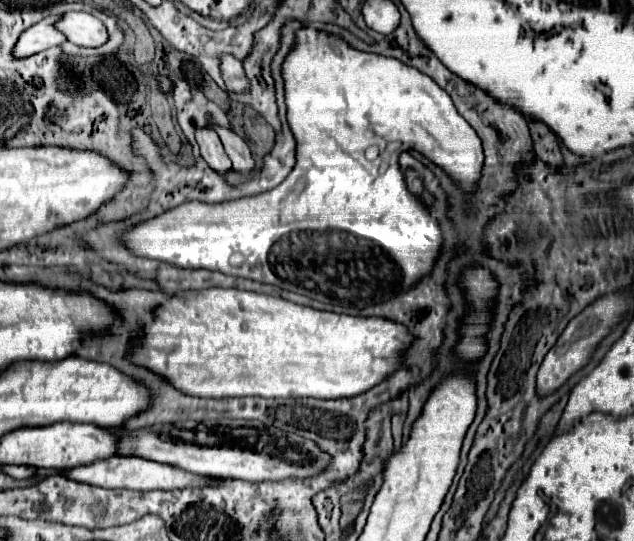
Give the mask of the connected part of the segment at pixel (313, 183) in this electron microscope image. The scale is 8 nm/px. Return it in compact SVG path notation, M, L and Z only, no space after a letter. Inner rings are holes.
M312 27L298 31L296 47L286 57L282 75L286 83L288 123L298 143L296 167L288 179L276 189L254 197L214 205L202 201L182 203L128 227L118 235L118 243L134 257L156 259L182 269L222 271L226 275L276 285L280 289L342 307L362 309L404 293L414 285L414 281L420 281L424 273L430 273L444 239L440 226L432 221L426 207L408 193L404 179L400 179L398 155L408 149L420 151L434 165L442 167L462 191L472 193L476 191L482 175L484 153L480 137L454 109L448 93L442 91L428 75L418 69L410 69L398 59L356 51L340 37L314 31ZM392 141L400 143L400 147L392 153L386 171L380 175L381 155ZM372 146L378 147L378 157L368 161L364 151ZM307 231L320 233L322 243L332 249L320 249L318 235L304 235Z

